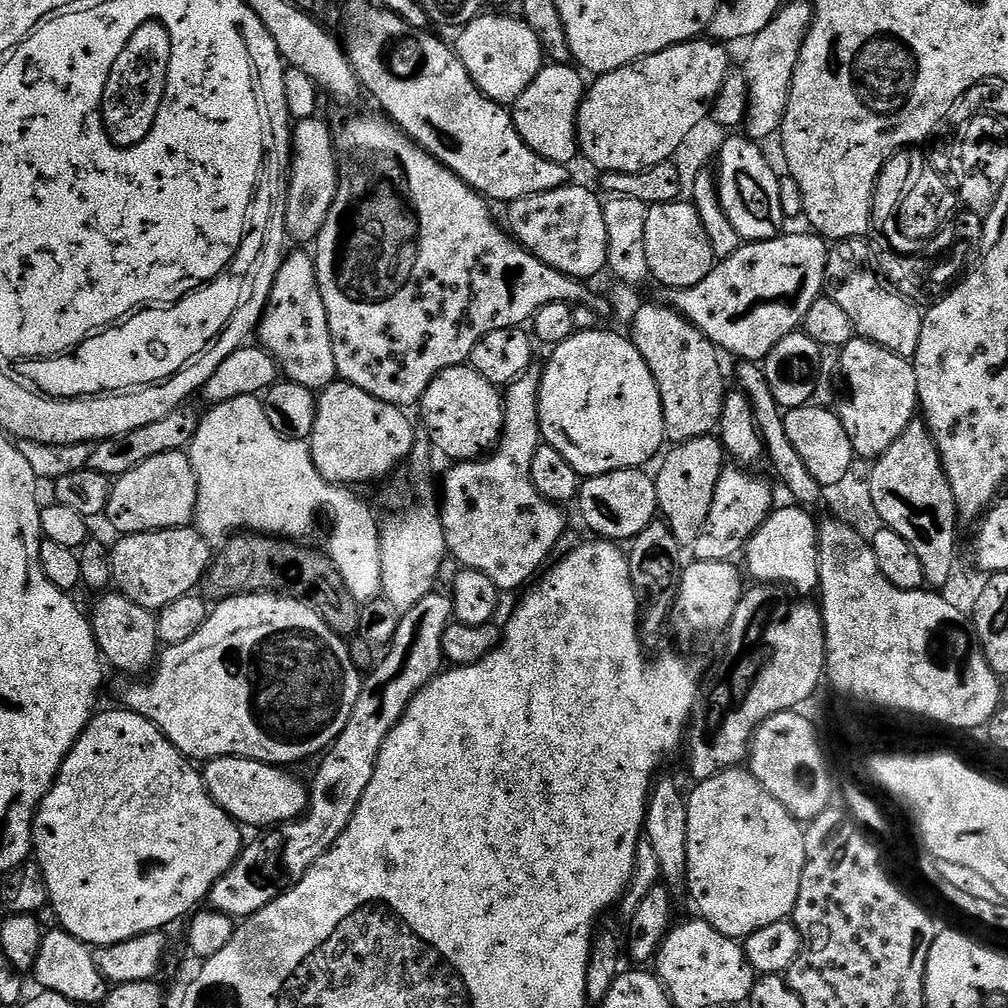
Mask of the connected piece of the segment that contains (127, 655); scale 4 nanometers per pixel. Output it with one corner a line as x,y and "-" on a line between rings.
112,590
104,595
108,594
109,596
102,597
93,606
92,612
90,608
92,629
96,635
96,643
100,645
101,657
111,667
113,664
118,671
132,676
128,678
143,677
155,665
158,649
161,647
156,633
156,617
142,606
130,602
130,598
120,595
119,591

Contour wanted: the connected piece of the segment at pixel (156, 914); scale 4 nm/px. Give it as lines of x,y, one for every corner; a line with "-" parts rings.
117,706
113,712
97,711
78,738
78,742
74,742
70,754
62,762
54,786
48,791
46,798
42,798
40,807
36,810
36,820
32,824
32,846
35,863
40,865
46,878
48,903
59,927
83,944
105,948
111,944
126,942
130,938
138,938
147,932
167,929
167,924
191,917
207,901
214,882
218,882
218,878
222,878
222,874
226,874
226,870
230,870
230,866
234,866
234,862
239,858
242,847
240,832
241,825
228,816
226,810
222,810
222,806
218,806
218,802
214,802
214,798
208,795
201,769
187,756
182,755
164,737
162,730
154,726
154,722

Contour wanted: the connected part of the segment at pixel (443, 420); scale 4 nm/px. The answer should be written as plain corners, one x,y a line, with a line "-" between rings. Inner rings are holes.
471,366
447,368
439,372
424,391
418,411
424,418
422,425
430,434
432,447
441,457
449,456
449,461
452,462
478,460
489,455
500,443
500,436
504,432
504,402
501,389
486,378
482,378
482,374
475,372

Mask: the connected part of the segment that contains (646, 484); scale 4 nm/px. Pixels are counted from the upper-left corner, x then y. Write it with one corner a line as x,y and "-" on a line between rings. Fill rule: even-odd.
627,468
626,470
614,470
610,474
598,474
587,477
580,485
580,516
584,519
586,527
597,537
613,542
630,542
646,526
650,526
657,519
660,503
656,493
656,482
651,475
647,476
644,468

